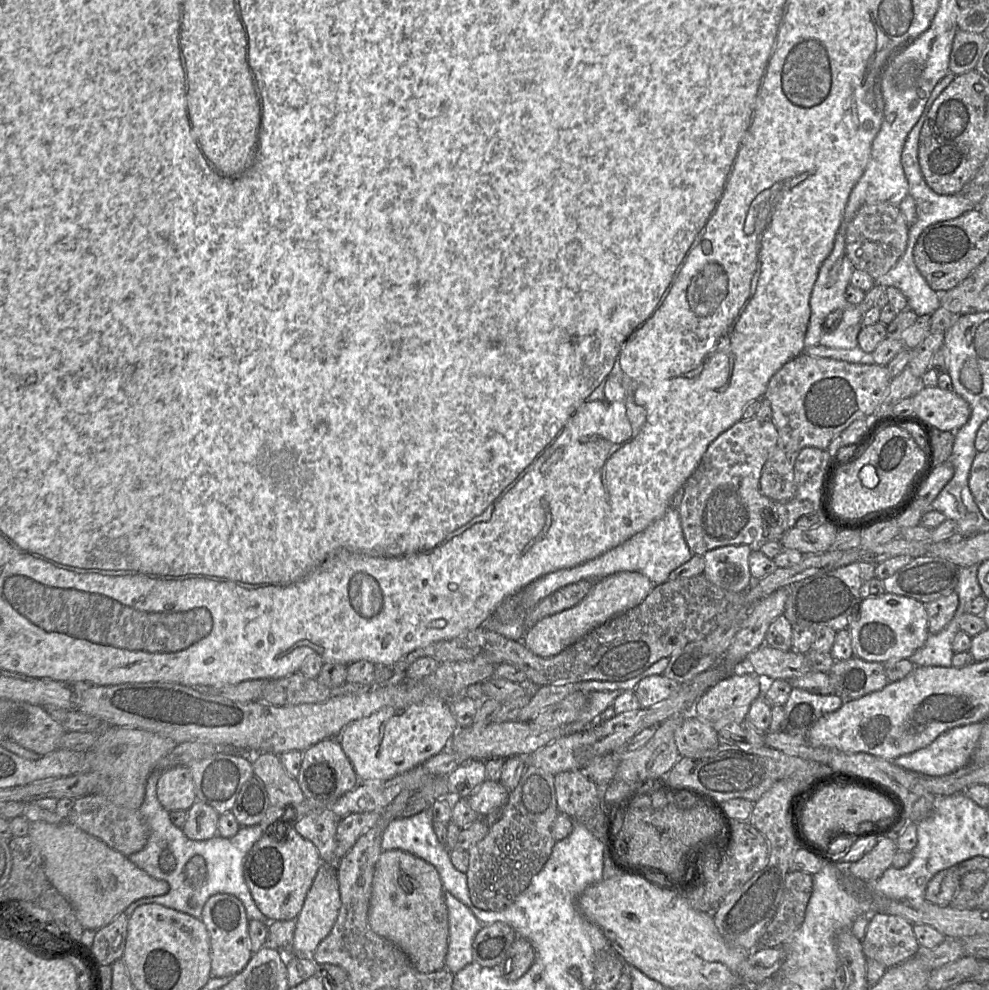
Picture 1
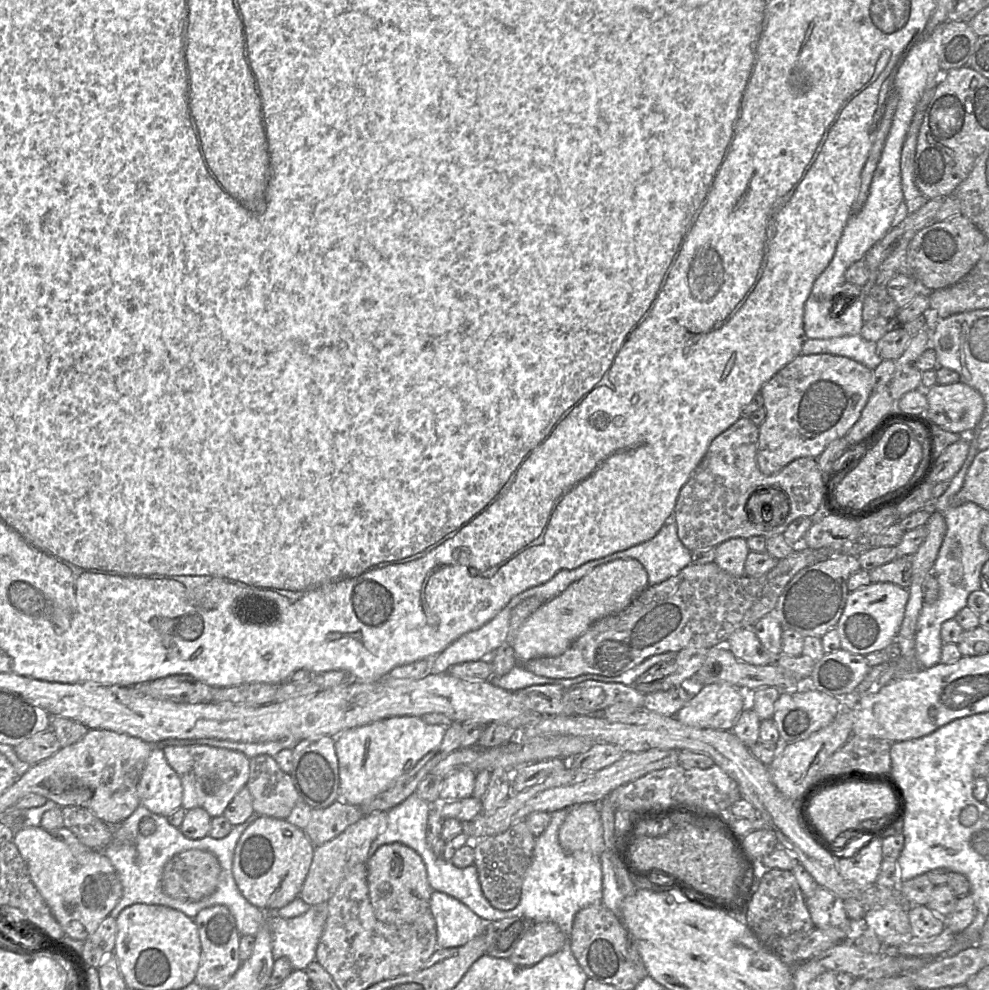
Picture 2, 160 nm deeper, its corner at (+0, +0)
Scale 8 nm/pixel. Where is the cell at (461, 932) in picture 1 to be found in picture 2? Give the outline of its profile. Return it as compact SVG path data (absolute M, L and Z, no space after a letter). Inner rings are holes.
M432 891L430 910L436 923L438 947L461 946L484 933L484 920L465 904L443 892Z

